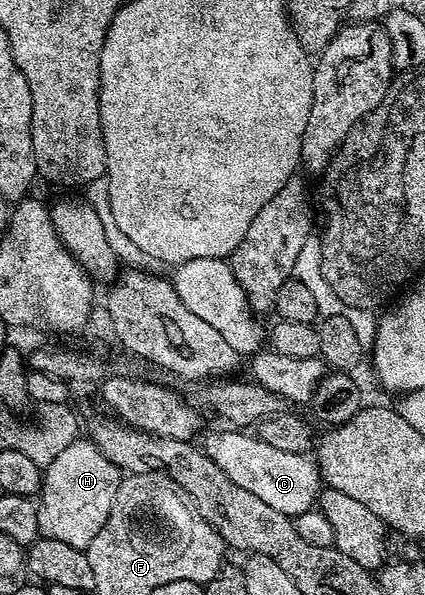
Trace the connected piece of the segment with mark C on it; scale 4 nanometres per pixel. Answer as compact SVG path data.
M218 431L211 433L201 442L201 448L237 487L245 487L257 499L262 499L268 507L281 511L281 515L297 518L303 512L316 508L321 490L325 482L319 472L318 464L310 461L307 453L293 451L277 451L277 447L269 447L258 435L247 431Z

